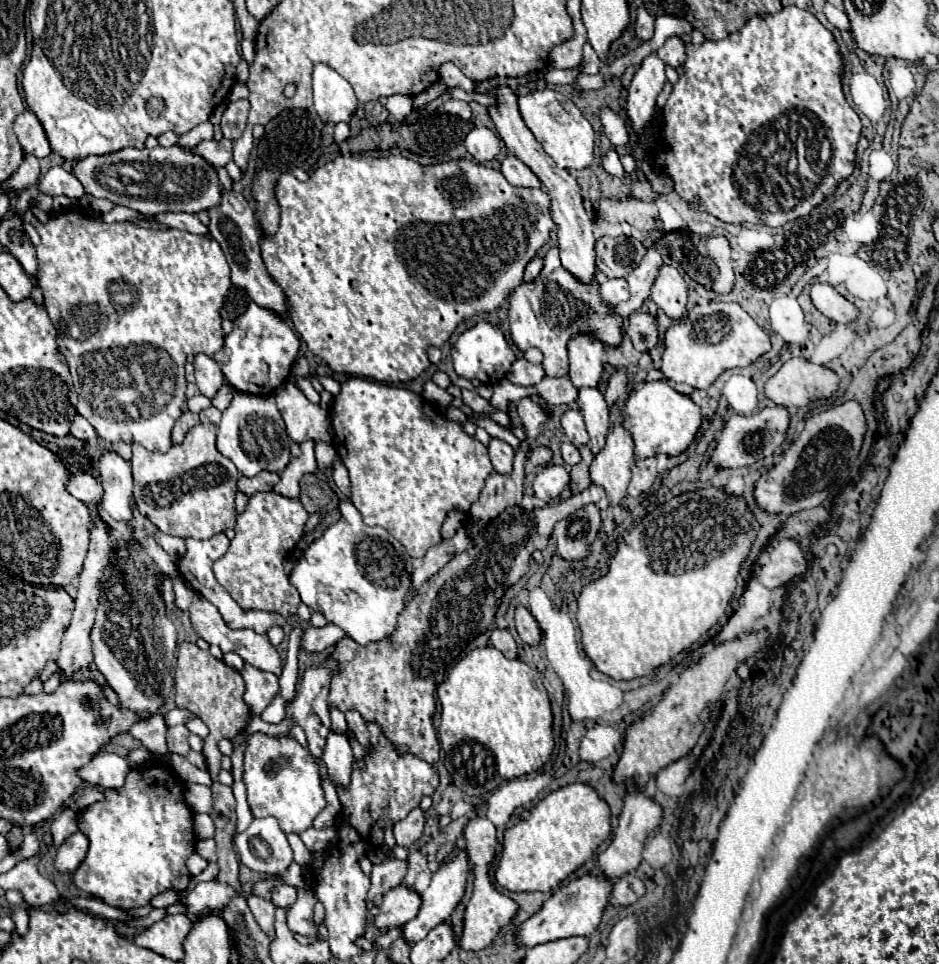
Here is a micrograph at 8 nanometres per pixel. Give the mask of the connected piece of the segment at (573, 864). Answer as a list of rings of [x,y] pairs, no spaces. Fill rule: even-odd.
[[[584,782],[564,786],[550,792],[530,810],[528,818],[504,832],[504,850],[496,868],[496,880],[510,892],[550,892],[590,860],[610,832],[610,808],[598,792]]]

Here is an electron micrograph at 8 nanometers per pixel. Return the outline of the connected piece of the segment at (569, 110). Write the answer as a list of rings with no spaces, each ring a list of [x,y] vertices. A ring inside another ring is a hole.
[[[534,90],[528,96],[518,98],[520,114],[524,114],[526,126],[532,130],[536,140],[544,146],[546,154],[552,156],[556,166],[566,170],[580,170],[594,162],[594,130],[584,118],[580,108],[556,90]]]

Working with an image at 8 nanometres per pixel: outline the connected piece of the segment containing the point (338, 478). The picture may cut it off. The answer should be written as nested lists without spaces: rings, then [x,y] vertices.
[[[334,462],[332,466],[332,478],[336,482],[336,486],[350,496],[350,478],[348,478],[348,470],[342,466],[342,462]]]

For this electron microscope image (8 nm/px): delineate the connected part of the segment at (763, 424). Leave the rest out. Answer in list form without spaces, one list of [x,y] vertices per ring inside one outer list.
[[[772,404],[762,408],[758,414],[752,416],[740,416],[734,414],[724,426],[724,432],[718,438],[718,444],[712,454],[712,462],[718,464],[720,468],[740,468],[740,466],[750,466],[760,458],[770,456],[786,438],[786,430],[790,424],[790,414],[784,406]]]

